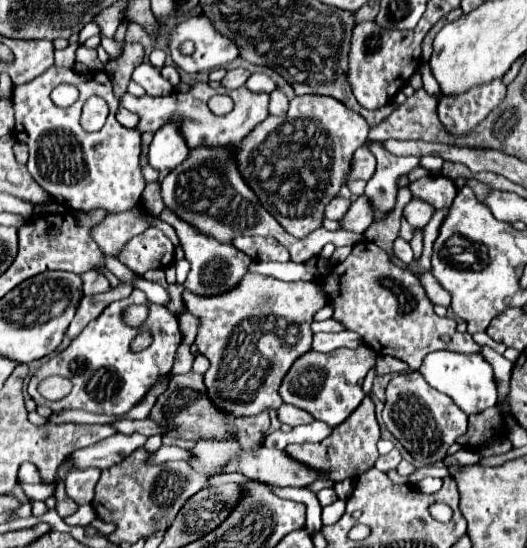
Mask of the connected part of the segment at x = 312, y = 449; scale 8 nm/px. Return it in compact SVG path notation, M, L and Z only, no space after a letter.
M366 396L358 406L358 410L346 422L342 422L342 426L336 426L328 438L324 438L318 444L290 444L284 452L292 460L316 470L320 478L332 480L336 484L346 478L356 478L358 474L374 466L374 462L378 460L378 450L376 450L378 440L380 440L380 426L374 416L374 402Z

